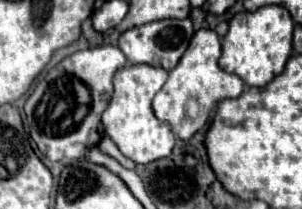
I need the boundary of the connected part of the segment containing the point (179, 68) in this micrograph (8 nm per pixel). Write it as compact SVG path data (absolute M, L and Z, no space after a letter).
M200 29L194 33L186 53L182 55L180 63L168 73L164 87L156 93L152 101L152 109L156 117L168 123L174 135L182 141L190 141L200 129L206 127L210 113L218 107L222 99L238 97L244 89L244 83L238 75L226 73L218 67L220 59L220 39L210 29Z

